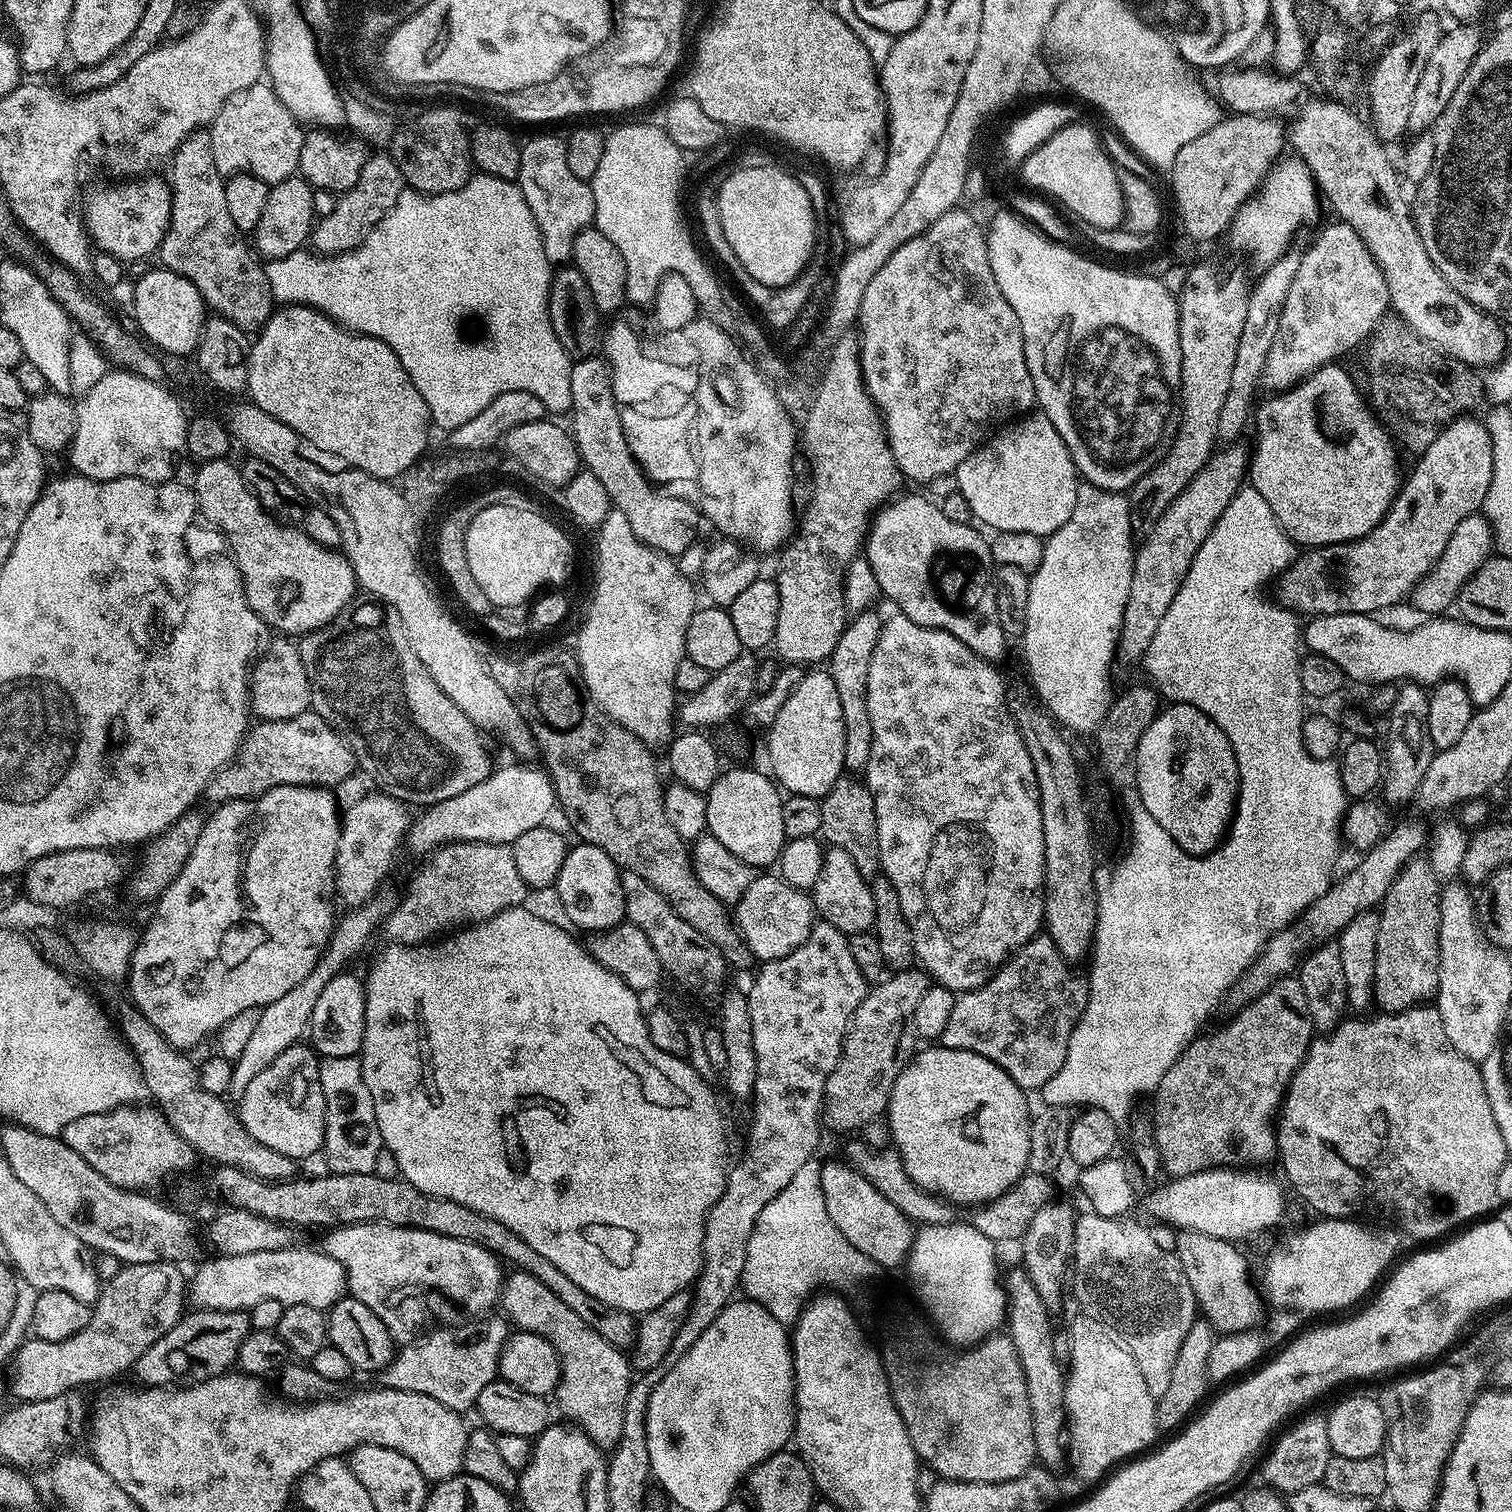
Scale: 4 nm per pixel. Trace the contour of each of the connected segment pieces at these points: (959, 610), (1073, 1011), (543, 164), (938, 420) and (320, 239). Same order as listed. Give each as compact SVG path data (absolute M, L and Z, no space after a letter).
M905 494L897 495L891 502L885 503L883 507L871 517L870 523L866 528L866 539L862 544L863 559L868 561L870 570L874 572L874 578L878 580L878 586L880 587L881 593L883 593L885 597L889 596L889 598L900 607L897 608L899 615L910 618L914 622L918 622L918 626L941 628L943 632L954 634L954 638L958 638L958 642L962 642L974 654L978 654L982 659L989 662L997 662L996 660L1003 658L1004 651L1007 650L1009 641L1000 628L1000 619L996 613L996 586L993 572L994 563L989 548L989 541L987 539L983 540L983 538L980 537L981 529L979 527L976 527L977 529L972 528L973 525L971 523L959 524L958 522L951 521L950 518L946 518L942 508L935 503L932 505L926 497L904 495Z
M1046 934L1033 936L1016 949L981 988L972 988L957 995L954 1011L950 1013L950 1022L946 1022L946 1030L942 1030L939 1043L946 1048L973 1052L994 1062L1006 1070L1006 1074L1010 1074L1016 1085L1025 1091L1043 1088L1065 1061L1069 1034L1079 1019L1079 1013L1083 1011L1086 999L1083 983L1081 979L1079 982L1071 968L1073 967L1061 957L1052 939Z
M536 136L523 141L515 183L519 184L522 198L526 198L526 206L540 231L544 257L549 265L563 265L572 255L574 238L593 223L596 207L591 183L578 179L570 171L564 140L556 136Z
M953 210L942 214L942 218L938 218L924 232L898 246L886 258L884 265L876 271L874 278L870 278L870 282L860 299L858 347L860 349L860 373L864 379L864 389L867 390L872 403L875 404L876 411L880 413L884 435L888 437L888 446L892 451L892 460L898 466L901 477L905 481L917 480L920 484L926 483L927 480L936 480L939 476L946 475L947 472L948 475L955 473L956 467L975 448L980 447L985 437L997 425L1001 422L1011 421L1013 418L1023 417L1033 407L1033 404L1028 400L1028 384L1032 379L1024 357L1024 339L1018 322L1018 314L1014 314L1010 302L1006 302L1002 290L998 290L998 282L990 270L988 237L985 229L982 224L980 228L979 222L970 213L960 211Z
M369 155L358 182L354 182L352 189L337 199L334 214L319 217L310 237L311 247L325 256L339 256L342 252L357 248L364 241L364 233L369 232L391 210L405 190L404 179L391 155Z

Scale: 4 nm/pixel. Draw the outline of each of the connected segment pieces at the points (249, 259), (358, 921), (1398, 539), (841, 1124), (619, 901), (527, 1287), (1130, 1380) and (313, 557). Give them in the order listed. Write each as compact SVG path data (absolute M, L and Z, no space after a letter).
M191 132L172 153L171 164L172 169L166 173L166 179L172 189L172 209L168 218L168 229L164 232L158 249L159 267L169 268L174 274L182 274L182 278L194 282L194 286L198 286L198 294L202 294L205 305L215 315L229 320L245 334L255 333L263 328L264 323L273 314L272 292L268 288L268 279L264 276L261 261L249 245L249 249L244 245L245 237L234 226L230 214L226 211L224 180L214 166L214 154L208 132Z
M371 900L365 905L349 909L349 913L345 917L343 915L337 921L328 945L315 964L314 970L303 979L300 985L294 986L294 989L290 990L289 993L282 994L281 998L265 1005L257 1013L256 1027L253 1029L253 1033L251 1033L251 1037L249 1037L249 1041L247 1041L247 1045L245 1045L239 1058L233 1063L230 1090L227 1095L231 1101L238 1102L244 1096L246 1086L262 1070L266 1070L279 1054L291 1048L293 1044L297 1043L305 1035L309 1018L313 1014L314 1005L319 995L322 994L322 990L326 988L327 982L330 982L333 977L339 976L341 972L345 971L351 956L358 953L365 946L372 930L375 927L379 927L384 916L384 909L382 910L377 902L376 900Z
M1464 414L1441 428L1434 442L1419 453L1417 460L1420 461L1413 466L1409 476L1407 473L1391 507L1383 513L1382 519L1368 536L1349 540L1346 544L1327 544L1324 551L1317 551L1313 555L1304 552L1304 556L1289 564L1275 581L1275 599L1297 614L1305 612L1308 618L1336 614L1339 609L1375 608L1390 600L1403 601L1415 588L1417 581L1435 566L1446 548L1446 542L1450 540L1450 534L1454 534L1454 526L1458 526L1462 518L1481 511L1492 477L1492 443L1483 423L1472 418Z
M909 966L903 970L891 973L892 977L881 979L873 983L862 1002L854 1010L848 1020L848 1033L844 1036L844 1049L840 1052L840 1064L828 1075L824 1087L824 1105L822 1107L822 1120L836 1132L852 1132L863 1129L865 1124L885 1115L888 1099L892 1093L894 1082L901 1070L908 1065L914 1055L912 1040L912 1015L918 1007L922 994L930 987L930 977L927 972L916 966Z
M576 842L576 845L573 843L569 847L566 858L562 862L562 866L556 875L555 892L557 898L560 899L560 908L564 911L565 918L569 920L567 923L573 929L581 928L584 934L605 932L607 928L618 926L625 919L624 881L622 879L621 869L612 861L610 854L606 854L606 850L602 850L593 844Z
M509 1271L500 1289L500 1300L502 1308L504 1304L503 1315L519 1331L533 1332L546 1338L546 1342L550 1342L550 1346L554 1346L554 1350L560 1356L560 1381L556 1384L554 1404L556 1400L561 1414L564 1415L561 1417L565 1421L575 1422L600 1448L605 1450L615 1448L616 1443L622 1438L622 1410L626 1406L626 1394L634 1384L634 1372L630 1367L629 1357L621 1349L610 1346L610 1342L606 1342L602 1334L586 1326L586 1322L582 1322L582 1318L578 1318L574 1310L569 1310L563 1304L558 1294L553 1294L547 1286L542 1286L542 1282L538 1282L538 1278L534 1278L531 1274Z
M1087 1318L1079 1319L1073 1322L1068 1332L1069 1354L1064 1385L1066 1458L1078 1477L1099 1481L1105 1473L1115 1469L1121 1462L1153 1447L1152 1439L1158 1436L1156 1400L1150 1394L1134 1358L1130 1358L1124 1345L1098 1322Z
M228 458L203 461L197 467L200 469L197 470L196 477L190 480L190 487L196 496L199 515L203 519L205 516L209 520L207 523L221 532L228 544L232 561L240 571L244 583L246 602L265 625L272 627L273 624L280 631L277 633L287 634L292 638L314 632L317 628L323 628L325 624L331 624L341 615L340 611L351 602L352 595L358 592L356 575L347 556L331 548L323 548L299 527L283 523L270 515L240 477L239 467L235 463L232 465L230 461Z

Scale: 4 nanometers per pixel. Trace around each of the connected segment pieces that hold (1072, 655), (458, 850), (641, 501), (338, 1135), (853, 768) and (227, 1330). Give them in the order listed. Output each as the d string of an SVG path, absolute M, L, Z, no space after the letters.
M1091 486L1077 487L1076 505L1070 518L1053 536L1043 541L1040 565L1031 573L1028 582L1028 605L1022 637L1024 664L1028 667L1031 687L1039 703L1057 725L1065 729L1091 733L1104 721L1114 699L1114 691L1108 685L1108 671L1114 665L1116 635L1120 633L1124 600L1130 592L1134 559L1132 524L1134 516L1127 495Z
M446 843L424 861L413 874L400 905L392 913L389 911L383 921L382 928L388 931L389 941L405 946L427 945L453 930L481 924L502 910L523 905L524 895L530 892L514 866L514 854L507 844Z
M580 358L573 363L570 398L570 435L576 442L583 467L592 472L602 486L606 486L606 494L612 499L613 508L626 514L630 530L634 530L641 542L664 556L681 556L688 546L698 540L696 531L702 525L701 513L689 500L673 496L671 492L653 484L632 457L624 437L622 412L612 396L610 369L603 359Z
M356 1056L323 1057L320 1060L320 1081L326 1106L322 1157L328 1163L327 1171L332 1174L374 1172L382 1141L374 1118L374 1098L370 1098L370 1090L366 1090L359 1059Z
M865 610L853 615L844 625L844 633L838 638L832 655L826 661L826 671L834 678L838 690L838 702L842 702L844 719L844 767L849 773L860 774L868 766L872 731L870 714L866 706L866 678L870 674L870 658L878 642L882 616L876 610Z
M192 1310L173 1326L134 1365L134 1373L141 1385L167 1388L200 1384L215 1376L223 1376L236 1363L238 1346L248 1336L250 1325L247 1311L205 1312Z

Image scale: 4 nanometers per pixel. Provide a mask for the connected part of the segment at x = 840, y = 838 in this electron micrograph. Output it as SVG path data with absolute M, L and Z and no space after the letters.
M848 774L841 775L840 779L834 782L832 789L820 800L820 809L822 822L819 835L825 841L828 839L829 845L846 850L846 854L850 854L850 862L858 866L858 870L865 878L877 875L880 872L880 855L876 841L874 798L870 794L867 783Z

